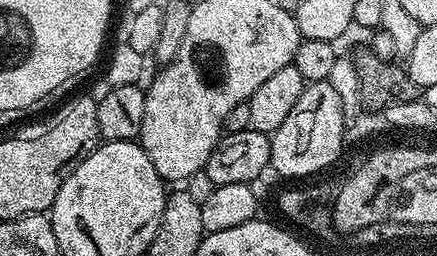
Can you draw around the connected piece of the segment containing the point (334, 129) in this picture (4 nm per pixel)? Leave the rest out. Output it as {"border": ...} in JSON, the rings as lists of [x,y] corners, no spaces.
{"border":[[[329,82],[308,83],[287,120],[283,120],[283,124],[279,124],[270,137],[269,164],[272,173],[277,173],[281,178],[305,180],[308,174],[327,169],[341,154],[341,145],[345,142],[345,121],[347,115],[343,100],[339,100],[339,92],[335,92]]]}

